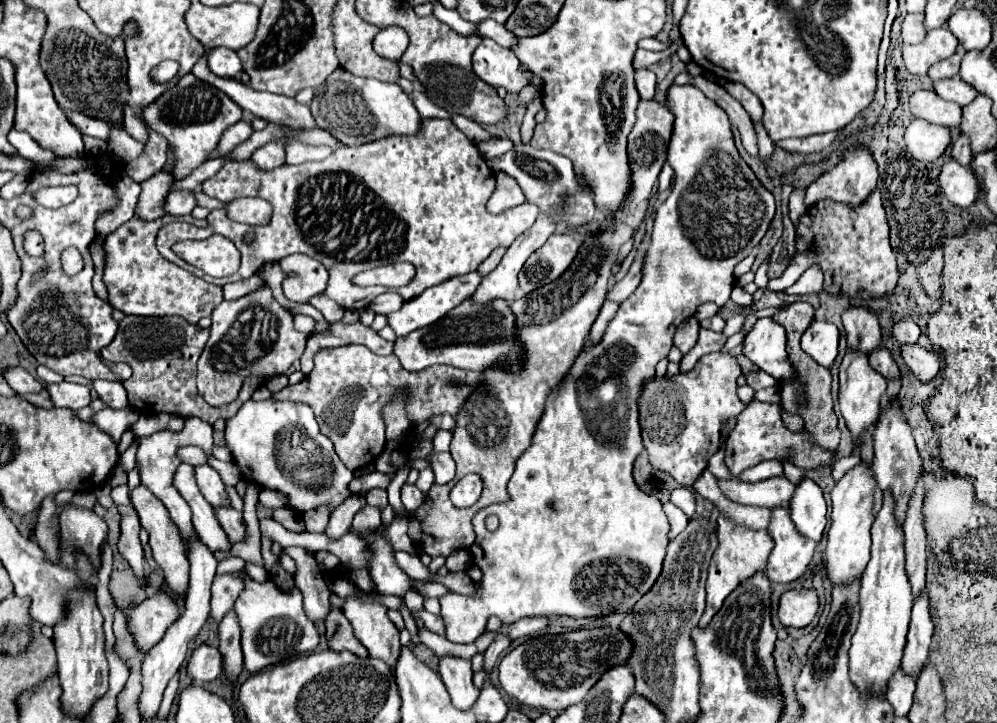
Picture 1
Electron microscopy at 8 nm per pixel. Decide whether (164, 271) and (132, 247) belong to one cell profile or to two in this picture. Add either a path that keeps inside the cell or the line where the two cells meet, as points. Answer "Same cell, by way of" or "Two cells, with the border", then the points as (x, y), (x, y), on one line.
Same cell, by way of (146, 272)

